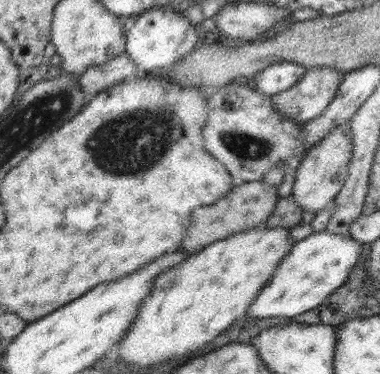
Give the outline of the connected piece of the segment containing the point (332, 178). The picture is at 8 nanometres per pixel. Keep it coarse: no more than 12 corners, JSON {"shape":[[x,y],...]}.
{"shape":[[333,127],[299,163],[294,202],[319,212],[349,176],[350,128]]}

